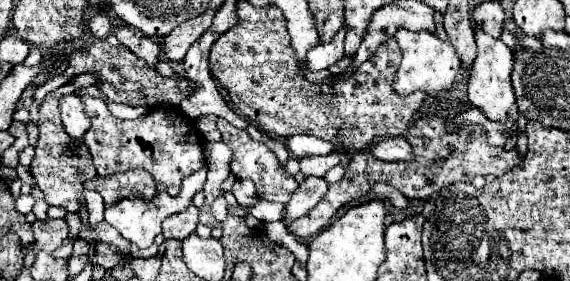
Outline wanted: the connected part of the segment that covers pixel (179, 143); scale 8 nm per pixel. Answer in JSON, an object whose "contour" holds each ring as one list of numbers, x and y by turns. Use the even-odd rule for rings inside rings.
{"contour":[[80,93,80,97,86,105,88,117,92,119,92,127,82,139,92,153,94,167,100,177,126,173,130,169,144,169,154,177,158,193,178,197,182,179,202,167,202,135,196,129,196,121,184,117,180,109,156,107,144,117,122,121,110,113,104,99,88,97,84,93]]}

